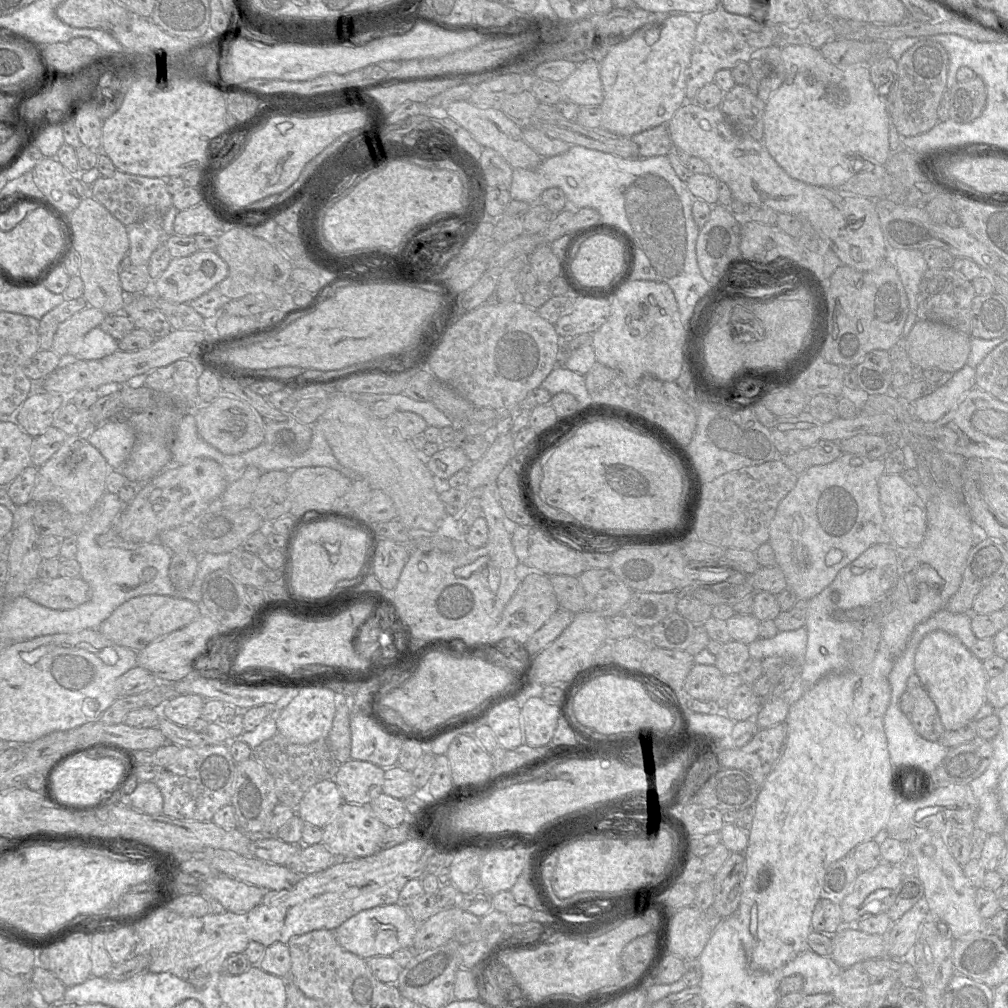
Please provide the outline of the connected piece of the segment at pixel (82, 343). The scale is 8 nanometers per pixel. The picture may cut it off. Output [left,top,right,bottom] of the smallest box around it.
[68,327,118,360]

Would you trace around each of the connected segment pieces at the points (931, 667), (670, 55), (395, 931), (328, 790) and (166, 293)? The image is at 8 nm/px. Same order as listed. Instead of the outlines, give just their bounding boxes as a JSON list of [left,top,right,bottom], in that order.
[[915,631,988,731],[599,14,696,137],[334,903,418,960],[296,779,343,828],[150,250,228,303]]

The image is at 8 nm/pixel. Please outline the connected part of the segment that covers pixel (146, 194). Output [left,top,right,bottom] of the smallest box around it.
[90,170,173,226]

